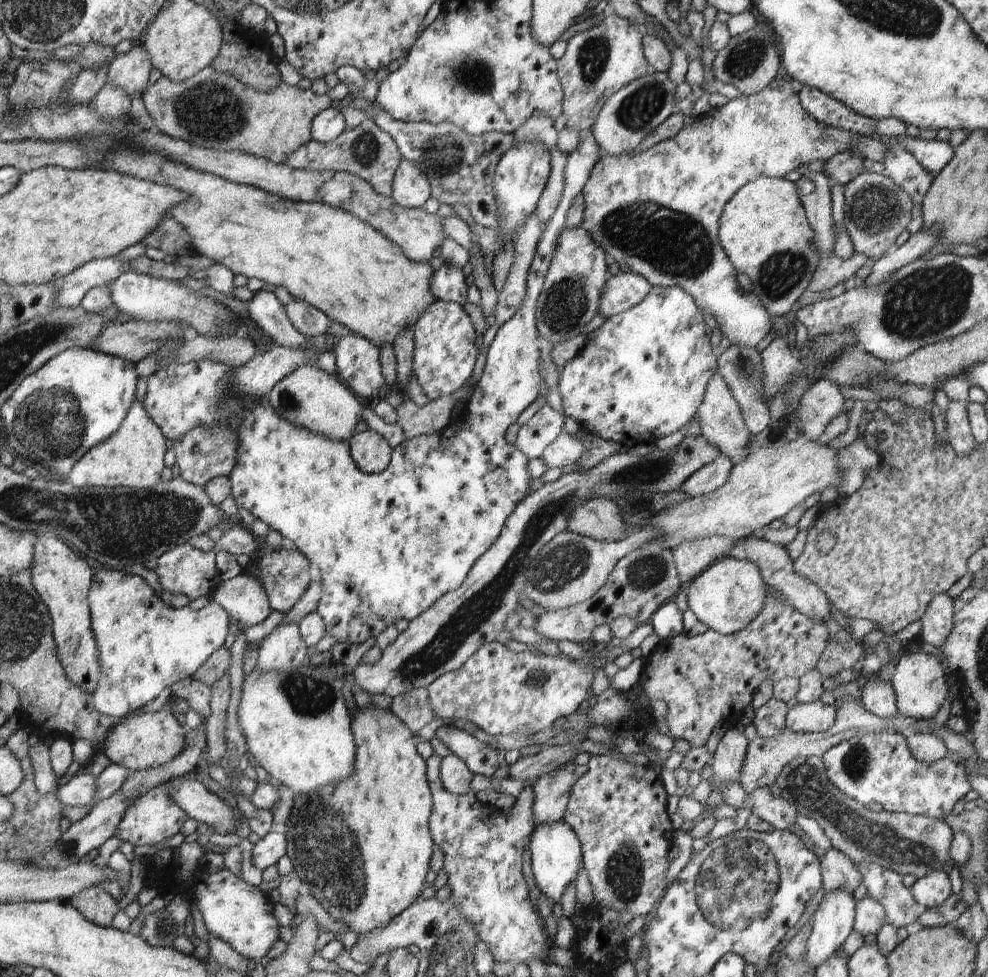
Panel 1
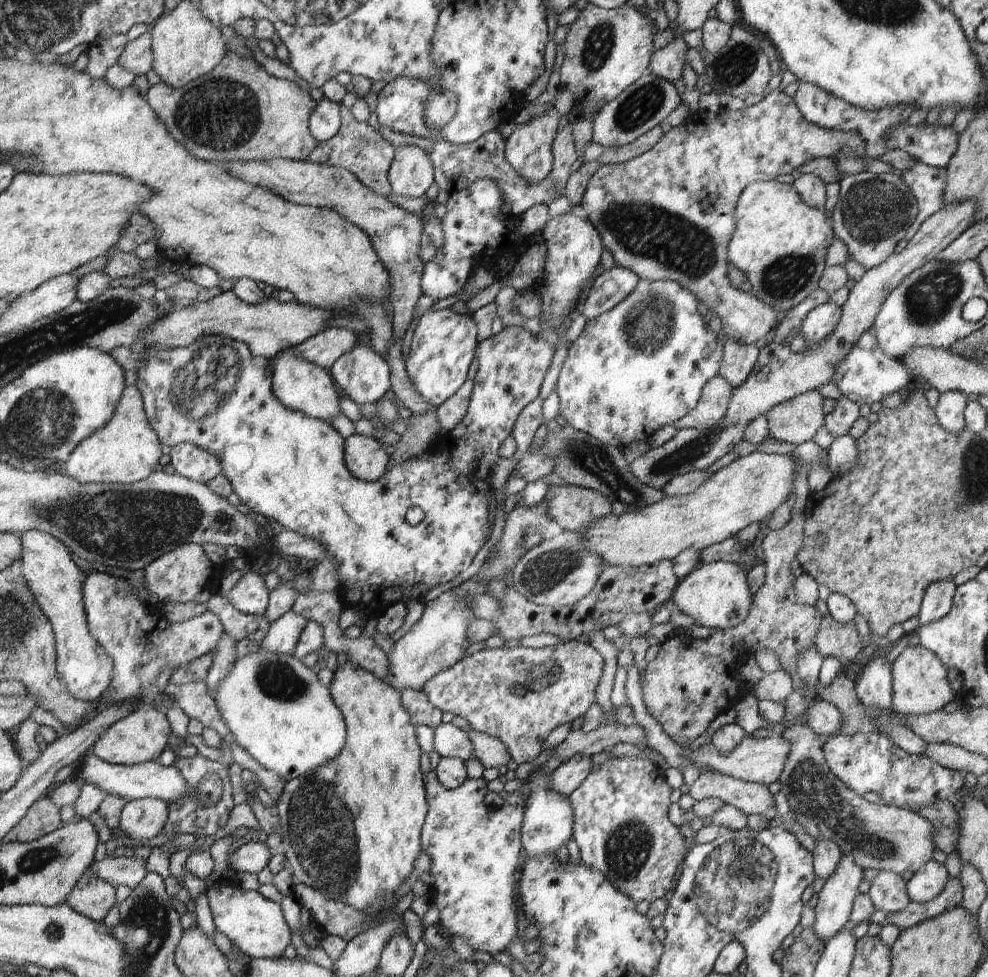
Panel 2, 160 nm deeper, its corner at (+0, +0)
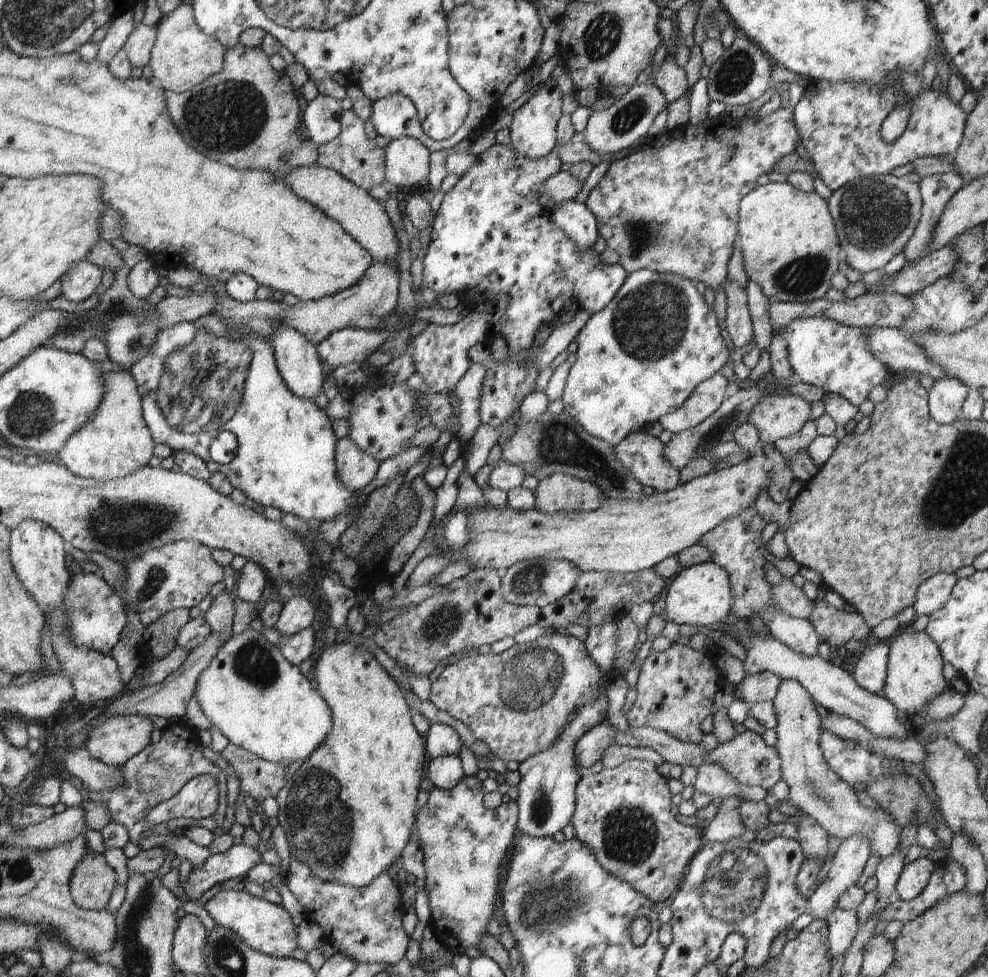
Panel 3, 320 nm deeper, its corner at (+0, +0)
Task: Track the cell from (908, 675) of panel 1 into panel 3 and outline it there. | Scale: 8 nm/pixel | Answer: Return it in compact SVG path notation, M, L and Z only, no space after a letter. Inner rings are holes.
M911 625L902 626L889 640L889 646L887 676L882 696L903 717L920 712L944 690L950 690L951 684L944 678L944 662L940 650L925 631L916 632Z

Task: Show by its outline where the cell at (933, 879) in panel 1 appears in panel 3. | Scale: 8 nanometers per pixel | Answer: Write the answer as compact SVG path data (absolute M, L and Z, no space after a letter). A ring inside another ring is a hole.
M925 856L910 862L905 868L895 885L895 897L901 901L910 901L918 898L922 890L928 886L932 878L932 872L936 872L936 863Z

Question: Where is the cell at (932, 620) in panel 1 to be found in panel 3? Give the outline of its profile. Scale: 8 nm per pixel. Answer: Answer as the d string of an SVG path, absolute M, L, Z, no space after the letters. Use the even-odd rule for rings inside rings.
M942 572L920 584L913 606L917 615L930 617L934 612L938 612L946 604L956 582L955 574Z

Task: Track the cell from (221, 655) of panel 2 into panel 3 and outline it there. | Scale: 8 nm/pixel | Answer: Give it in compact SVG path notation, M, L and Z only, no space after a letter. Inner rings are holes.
M226 591L216 596L213 600L211 608L208 608L208 612L203 616L208 620L208 625L212 632L220 634L222 646L224 646L224 642L228 642L232 638L235 606L233 605L233 598Z

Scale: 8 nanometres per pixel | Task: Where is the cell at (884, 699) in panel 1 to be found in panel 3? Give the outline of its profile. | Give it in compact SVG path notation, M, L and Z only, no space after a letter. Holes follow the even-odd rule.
M874 640L863 650L852 672L852 677L860 688L876 696L883 694L889 652L887 640Z

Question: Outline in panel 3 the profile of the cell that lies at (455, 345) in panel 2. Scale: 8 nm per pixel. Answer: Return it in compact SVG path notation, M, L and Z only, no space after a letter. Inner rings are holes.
M494 144L478 155L470 170L459 178L450 192L443 194L433 221L428 253L422 260L423 281L434 294L474 290L476 300L469 303L470 313L458 324L441 326L428 323L421 328L420 334L414 334L412 352L409 351L414 360L414 372L422 375L432 393L442 396L453 393L470 366L468 350L477 343L490 342L492 334L506 339L511 354L529 350L536 332L544 324L553 327L556 317L570 309L570 304L578 304L579 309L592 316L602 312L620 286L625 284L629 276L626 270L621 265L602 264L600 254L595 250L586 250L580 259L580 252L570 238L566 238L566 234L552 222L550 213L540 207L538 186L556 172L561 172L562 164L556 150L544 158L530 160L514 152L511 144Z

